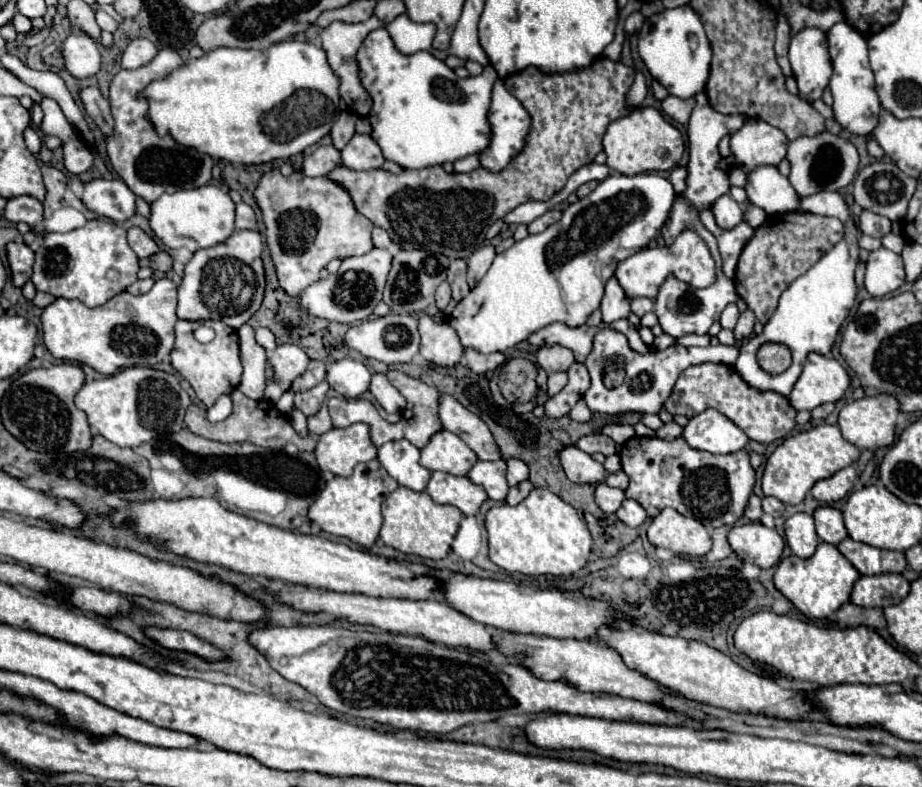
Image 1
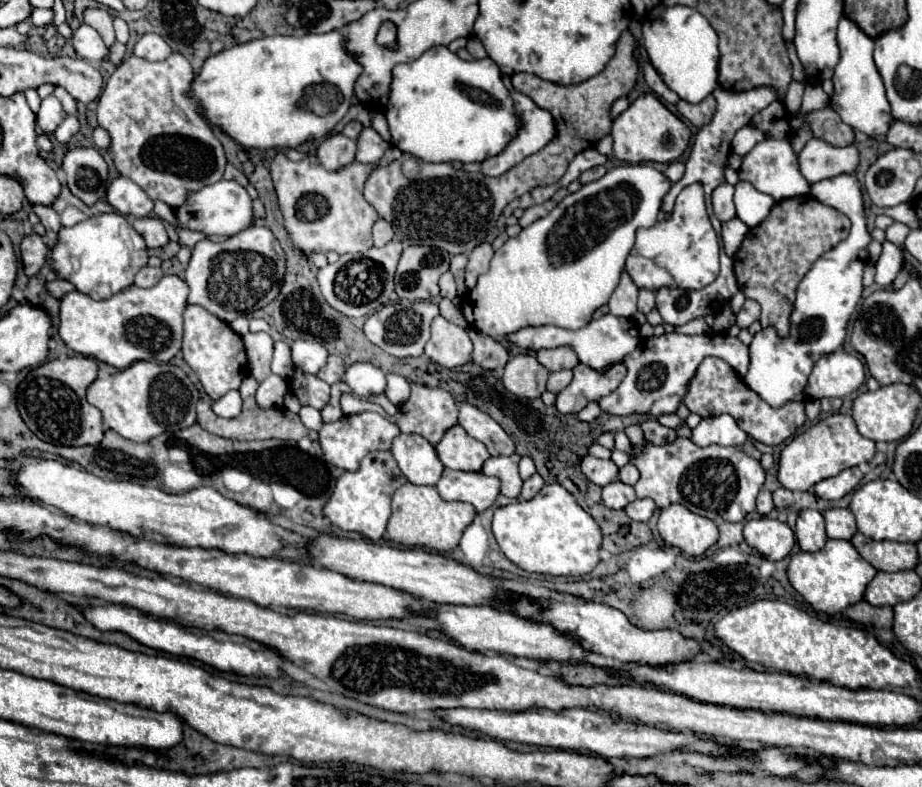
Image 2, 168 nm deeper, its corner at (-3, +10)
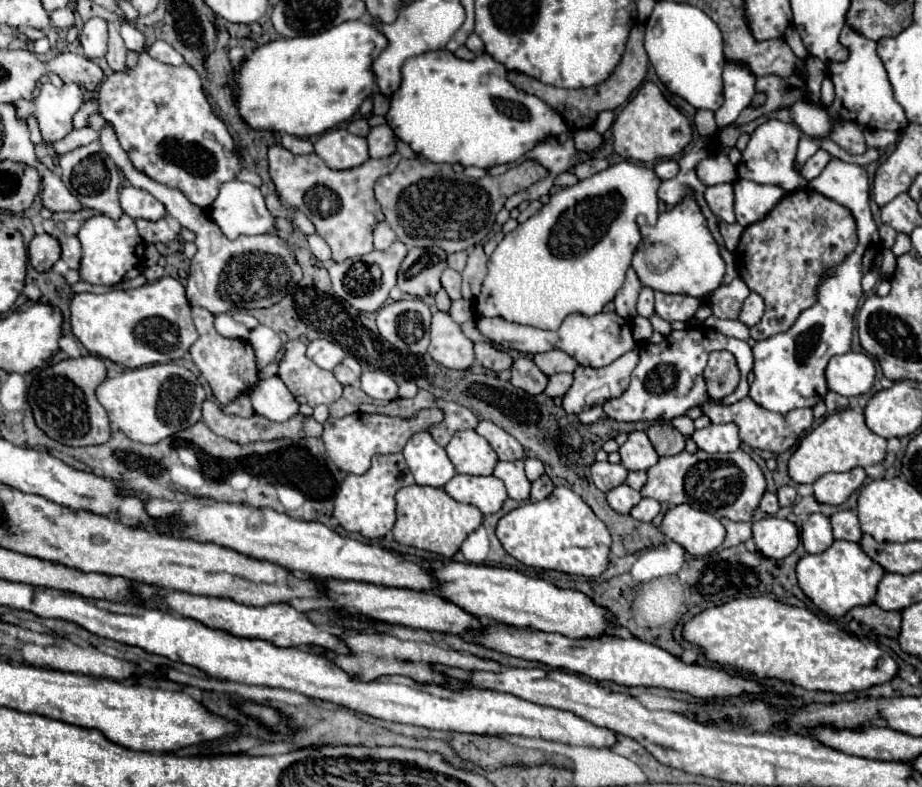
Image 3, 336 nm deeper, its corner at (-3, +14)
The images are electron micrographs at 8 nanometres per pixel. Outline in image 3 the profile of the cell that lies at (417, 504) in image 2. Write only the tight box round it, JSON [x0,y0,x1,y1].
[393,485,483,557]

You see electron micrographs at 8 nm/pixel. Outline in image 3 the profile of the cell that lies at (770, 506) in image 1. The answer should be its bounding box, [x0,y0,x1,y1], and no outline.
[777,485,797,507]

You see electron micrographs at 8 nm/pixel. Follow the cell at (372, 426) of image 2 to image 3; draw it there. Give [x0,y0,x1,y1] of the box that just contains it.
[321,409,443,475]

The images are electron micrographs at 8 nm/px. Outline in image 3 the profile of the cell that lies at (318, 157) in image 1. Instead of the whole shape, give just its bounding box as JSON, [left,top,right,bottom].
[315,129,369,169]

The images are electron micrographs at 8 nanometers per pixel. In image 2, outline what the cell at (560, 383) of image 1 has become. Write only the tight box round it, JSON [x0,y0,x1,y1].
[547,369,573,393]

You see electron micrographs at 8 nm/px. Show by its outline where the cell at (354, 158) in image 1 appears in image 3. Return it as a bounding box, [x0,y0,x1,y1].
[367,125,397,157]

